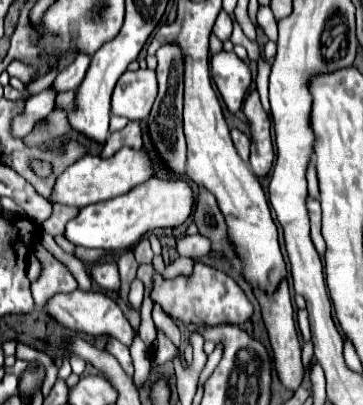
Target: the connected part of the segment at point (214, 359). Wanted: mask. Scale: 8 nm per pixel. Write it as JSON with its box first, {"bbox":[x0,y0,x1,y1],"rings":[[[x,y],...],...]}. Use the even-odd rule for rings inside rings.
{"bbox":[198,344,223,385],"rings":[[[223,344],[216,345],[214,351],[207,357],[207,362],[199,377],[198,385],[203,385],[220,362],[223,354]]]}

